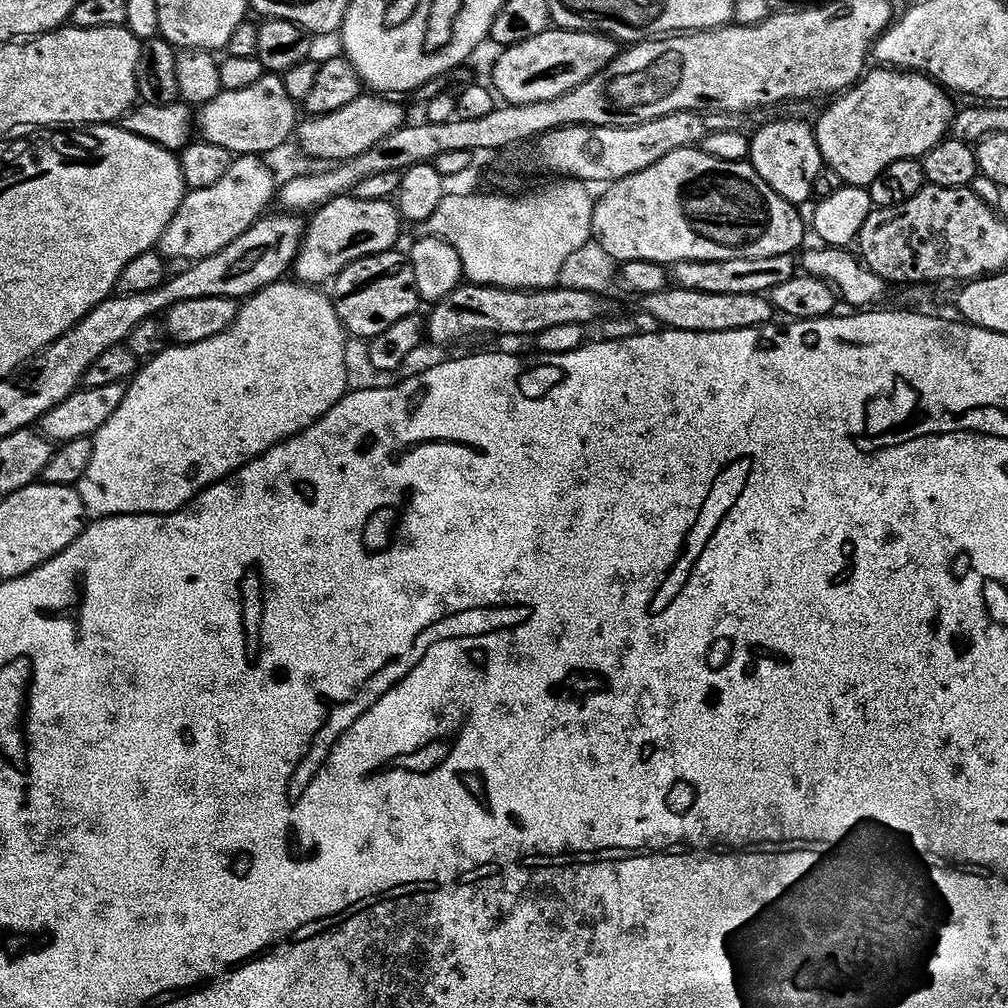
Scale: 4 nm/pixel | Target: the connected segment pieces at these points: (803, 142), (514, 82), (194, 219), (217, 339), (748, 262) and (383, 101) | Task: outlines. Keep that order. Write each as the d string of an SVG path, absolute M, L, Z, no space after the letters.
M772 120L764 124L750 136L748 160L758 170L758 174L782 198L794 205L803 205L803 200L811 197L814 180L822 169L820 151L816 145L813 125L804 120Z
M550 26L542 34L534 34L534 38L526 38L526 42L507 45L497 64L492 68L490 84L495 95L509 104L542 102L546 98L558 98L558 94L566 94L574 86L586 82L586 78L598 74L598 70L605 68L615 58L617 51L617 41L604 35L603 32L576 32L573 28Z
M236 156L230 170L210 186L185 191L174 218L162 230L158 251L165 258L201 260L222 246L230 246L238 234L245 232L254 221L265 215L268 203L273 203L278 181L260 156Z
M281 278L259 288L252 296L247 297L237 307L234 322L222 330L222 334L214 334L214 338L206 338L202 342L193 344L172 344L165 346L155 356L149 356L137 367L136 375L127 381L124 397L118 410L98 426L98 430L91 435L94 451L90 453L90 466L86 466L86 474L80 479L78 491L84 503L85 513L89 517L119 516L121 514L135 514L138 512L155 512L167 514L188 503L192 497L198 495L203 488L209 488L218 480L223 480L231 472L241 468L246 462L255 460L267 448L273 448L282 440L287 440L295 432L300 432L310 426L315 420L326 414L330 406L339 402L344 393L349 391L348 364L344 361L344 339L346 333L340 323L338 314L334 310L327 291L311 284L302 284L292 278Z
M793 253L774 254L770 258L754 258L743 254L725 260L679 260L671 265L670 276L675 287L702 290L706 294L767 293L774 286L797 275L798 260Z
M361 94L354 98L354 102L346 102L346 106L341 106L339 110L330 110L330 114L301 119L294 133L295 143L316 162L339 162L354 158L362 154L362 150L370 150L370 146L374 146L376 142L386 138L386 134L398 130L406 122L403 106L392 100L395 99L385 98L380 94Z

